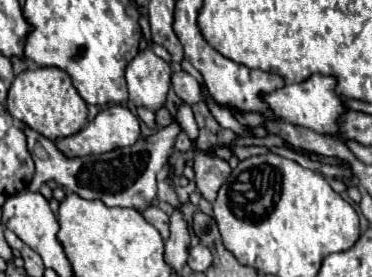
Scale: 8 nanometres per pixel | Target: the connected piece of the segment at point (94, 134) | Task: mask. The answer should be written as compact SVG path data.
M113 105L107 107L103 111L97 113L97 117L93 121L87 123L85 129L81 129L75 135L69 137L61 137L55 141L55 147L59 147L59 151L67 157L85 157L85 155L101 155L119 147L129 147L137 141L141 129L139 129L139 119L123 105Z

